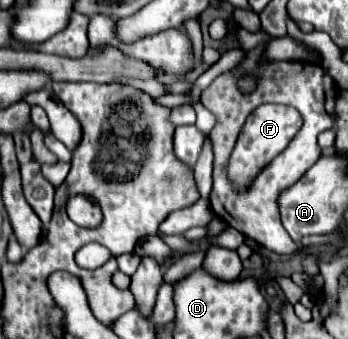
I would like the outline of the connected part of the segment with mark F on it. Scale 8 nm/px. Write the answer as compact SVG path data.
M261 104L257 110L253 110L247 118L247 122L241 128L241 134L237 138L237 144L231 152L231 158L227 162L227 176L235 184L235 188L243 190L249 188L253 178L265 168L267 162L271 162L277 154L285 150L285 146L293 140L297 130L301 128L301 114L293 110L291 106L281 104Z

